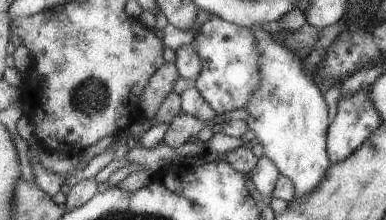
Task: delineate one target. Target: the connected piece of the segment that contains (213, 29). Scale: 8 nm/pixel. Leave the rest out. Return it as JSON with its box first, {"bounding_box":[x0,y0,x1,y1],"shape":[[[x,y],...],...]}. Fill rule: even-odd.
{"bounding_box":[192,16,260,116],"shape":[[[213,16],[197,29],[192,43],[201,60],[201,69],[193,85],[217,116],[244,109],[250,96],[260,86],[260,51],[254,33],[246,27]]]}

